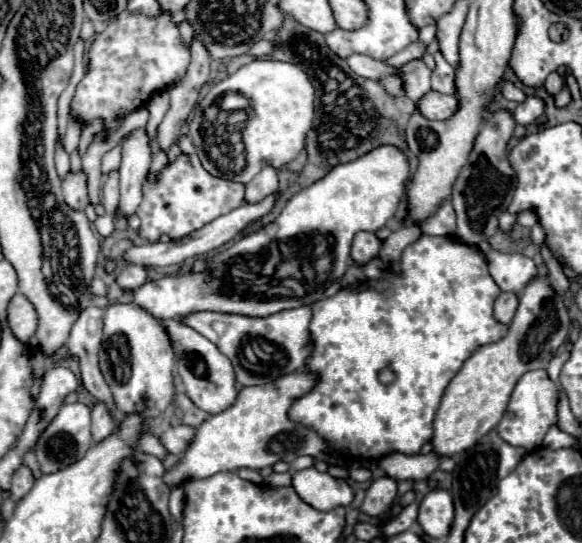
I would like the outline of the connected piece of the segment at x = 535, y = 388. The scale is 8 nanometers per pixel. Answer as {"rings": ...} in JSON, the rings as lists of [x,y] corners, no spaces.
{"rings":[[[537,369],[537,371],[529,371],[525,373],[519,383],[515,385],[513,393],[511,393],[511,401],[507,405],[507,411],[501,419],[501,423],[497,425],[497,433],[511,445],[517,447],[525,447],[527,451],[533,451],[537,447],[541,447],[545,433],[549,431],[549,427],[557,425],[557,403],[559,403],[559,383],[549,379],[545,369]]]}

